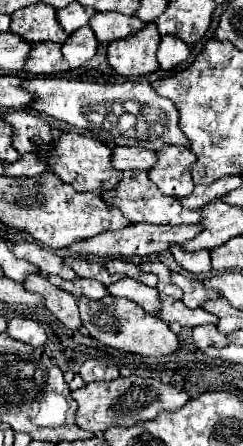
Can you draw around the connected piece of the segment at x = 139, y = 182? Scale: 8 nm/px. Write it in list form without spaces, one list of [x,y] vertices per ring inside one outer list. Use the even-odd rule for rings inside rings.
[[[126,170],[120,184],[114,190],[102,194],[104,202],[118,206],[126,218],[132,222],[150,222],[150,224],[198,224],[202,220],[202,210],[186,210],[178,198],[164,196],[160,190],[150,182],[148,172],[144,170]]]

